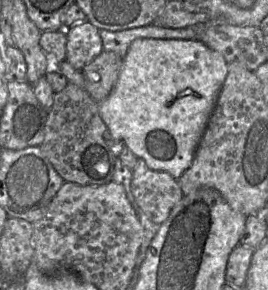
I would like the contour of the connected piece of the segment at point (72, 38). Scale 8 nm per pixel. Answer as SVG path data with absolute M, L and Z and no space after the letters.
M89 21L76 23L66 32L66 61L76 70L82 70L104 51L100 30Z

